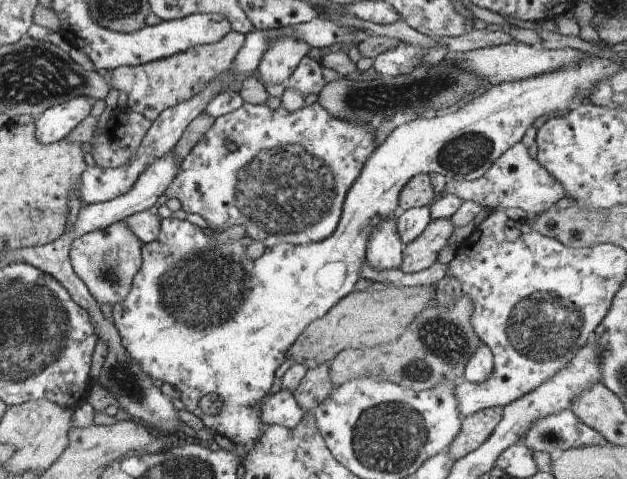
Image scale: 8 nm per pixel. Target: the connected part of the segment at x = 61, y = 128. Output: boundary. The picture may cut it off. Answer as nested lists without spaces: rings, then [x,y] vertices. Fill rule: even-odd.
[[[77,96],[73,100],[47,108],[35,122],[40,142],[52,144],[62,140],[89,115],[91,101],[87,96]]]

